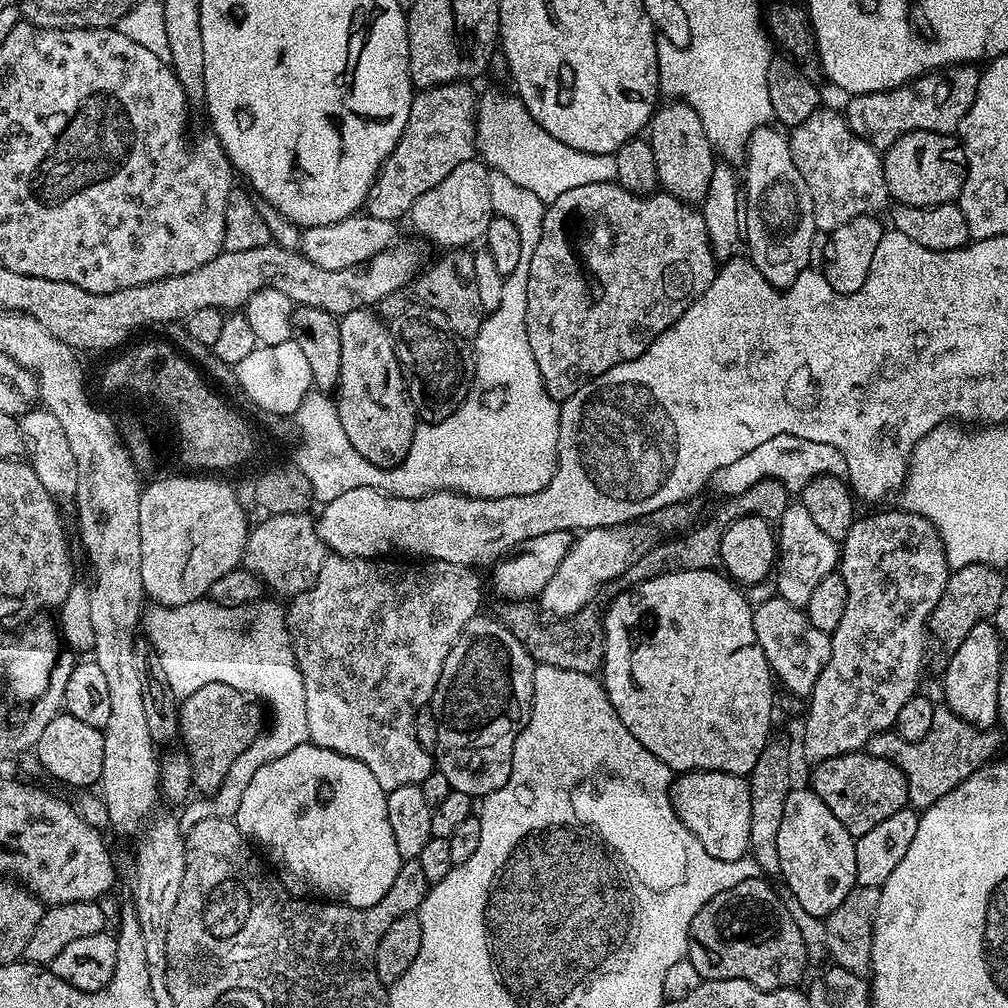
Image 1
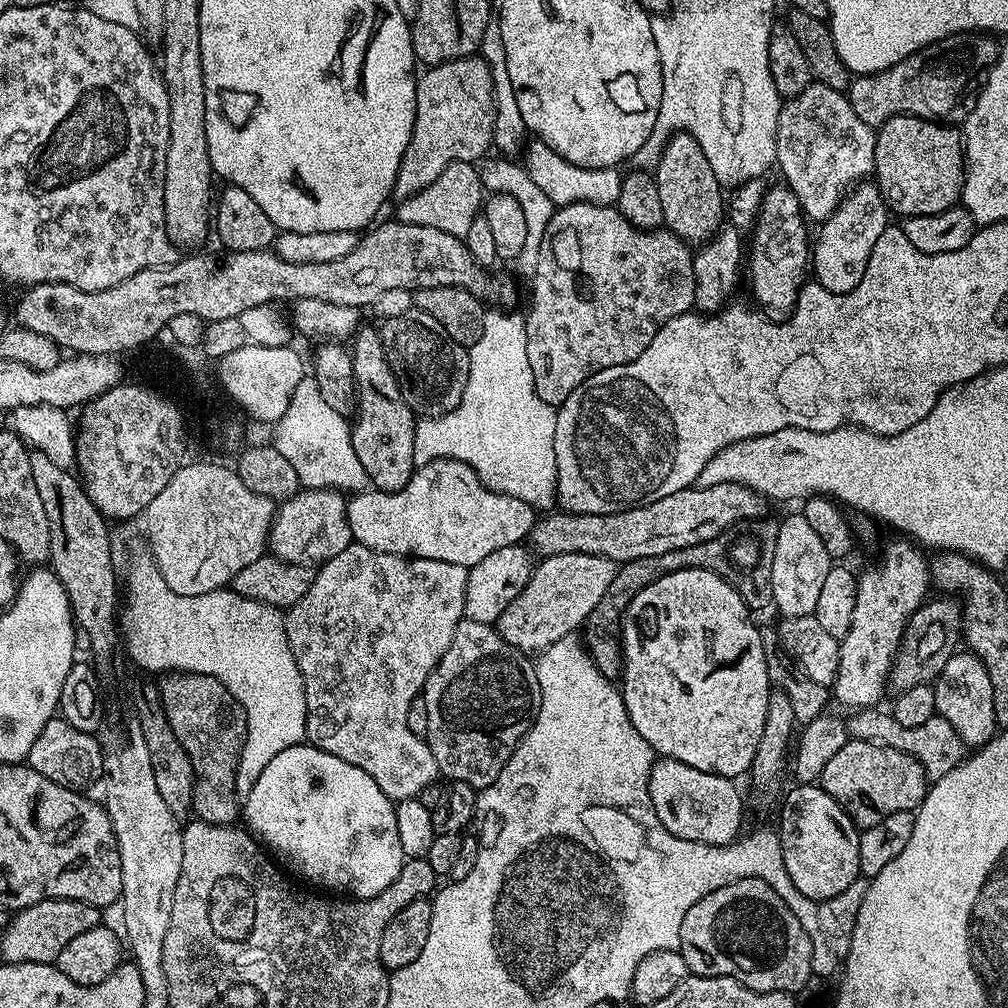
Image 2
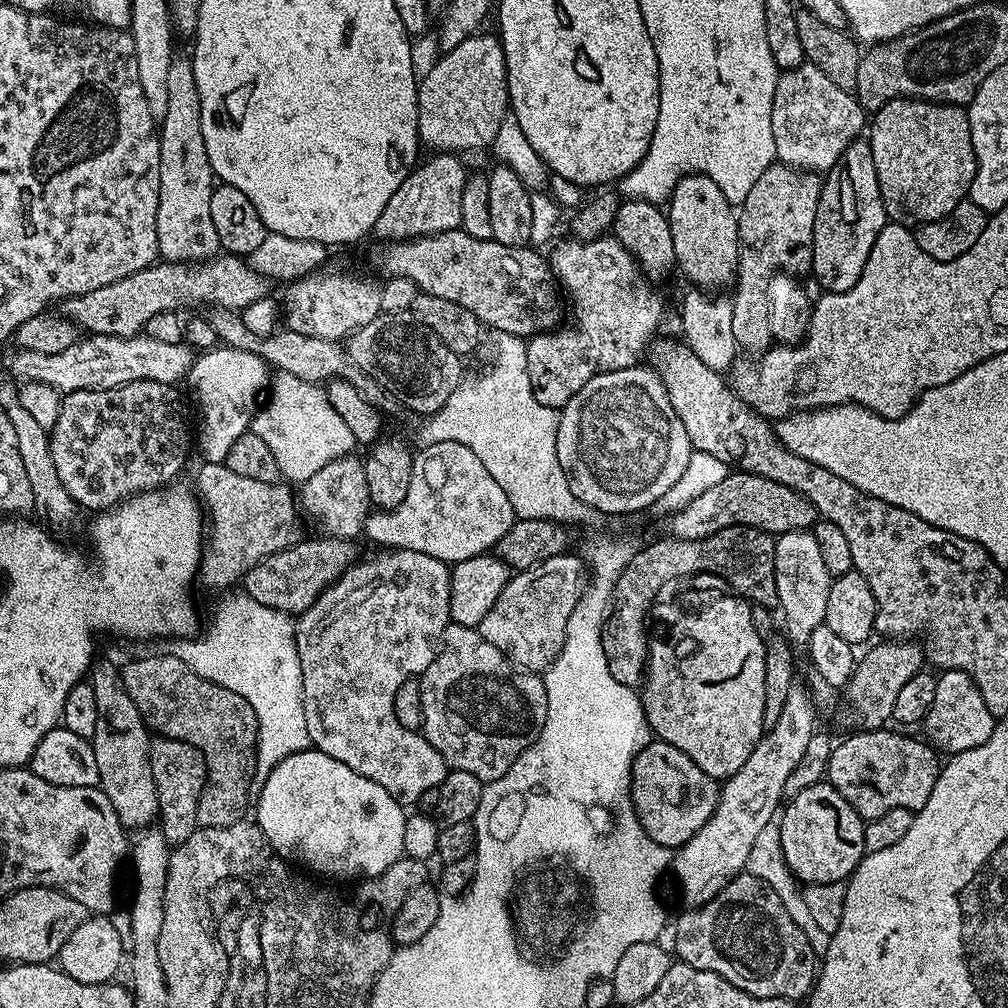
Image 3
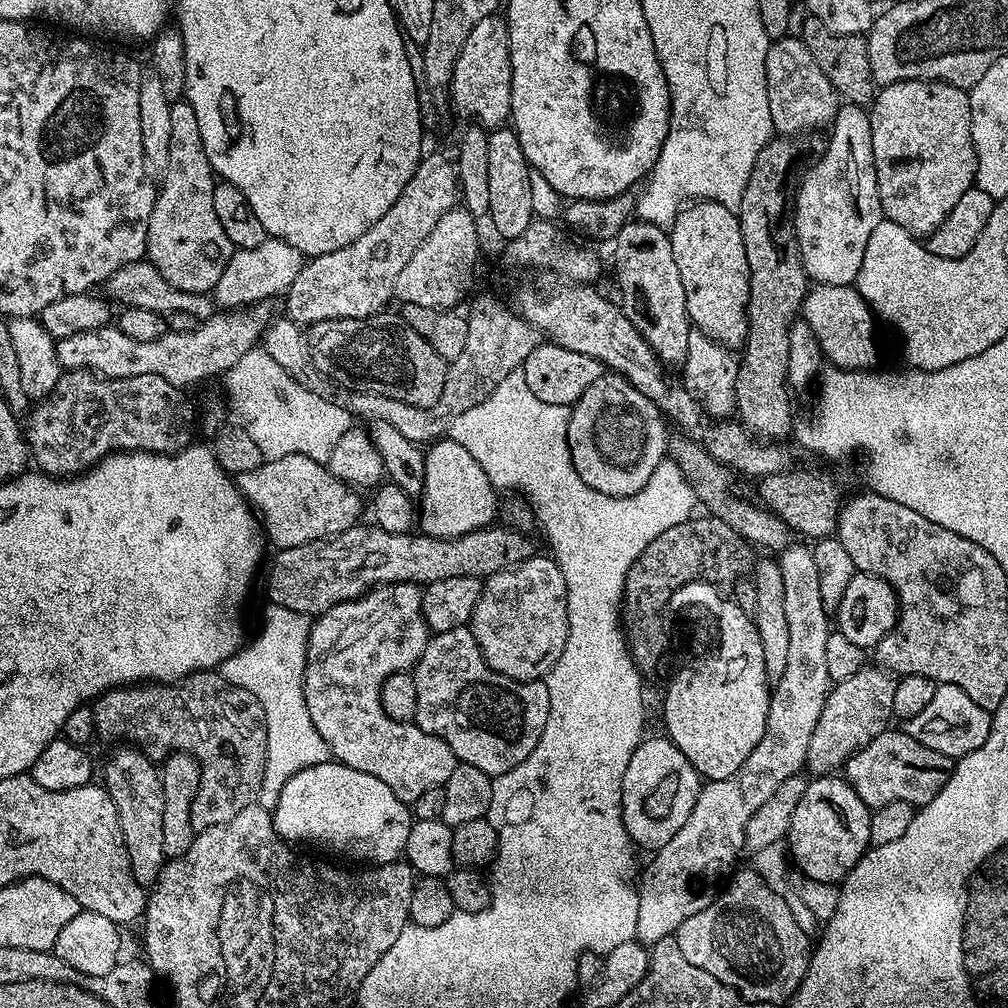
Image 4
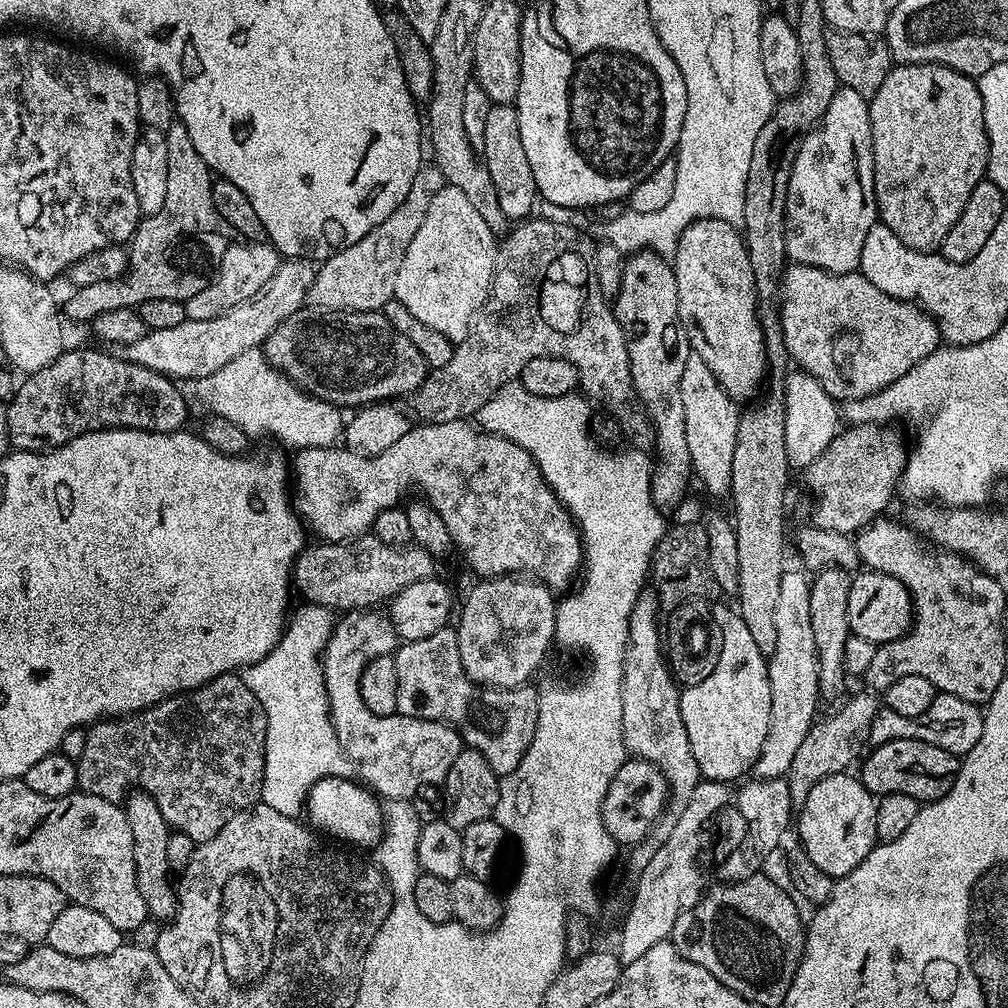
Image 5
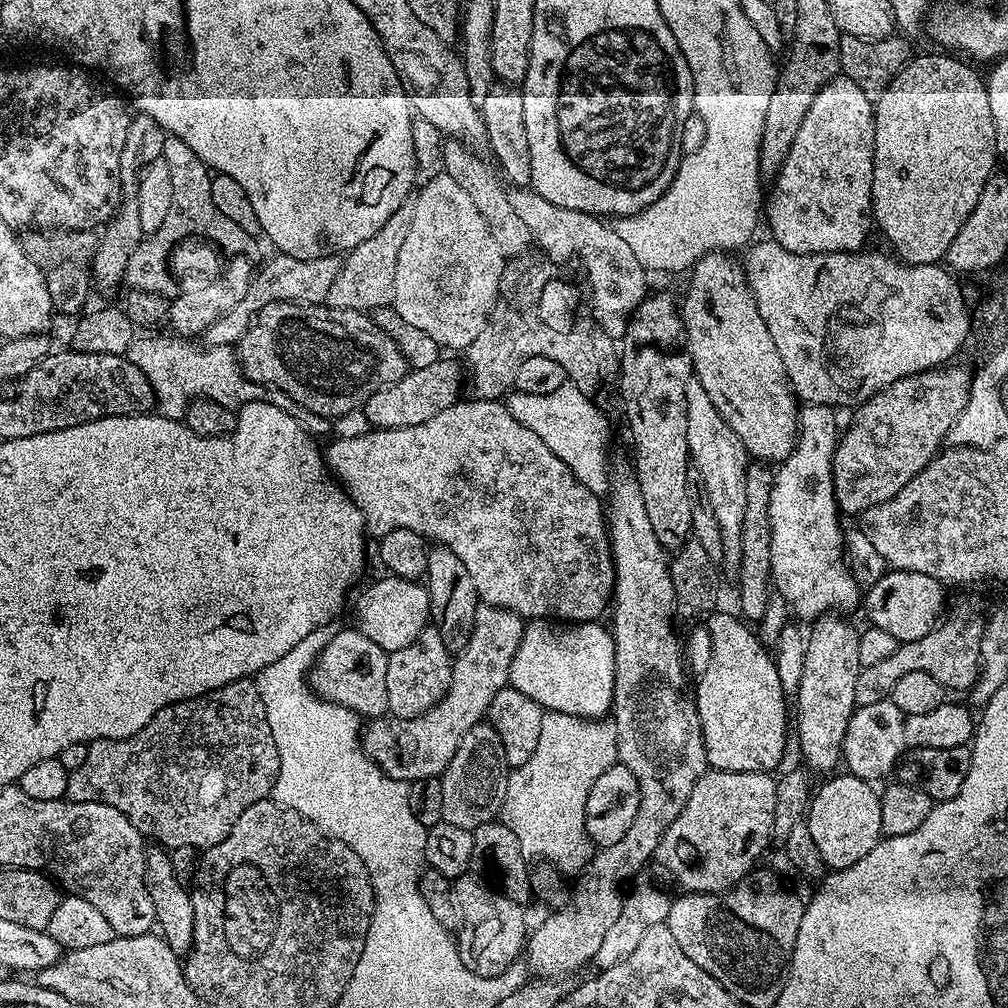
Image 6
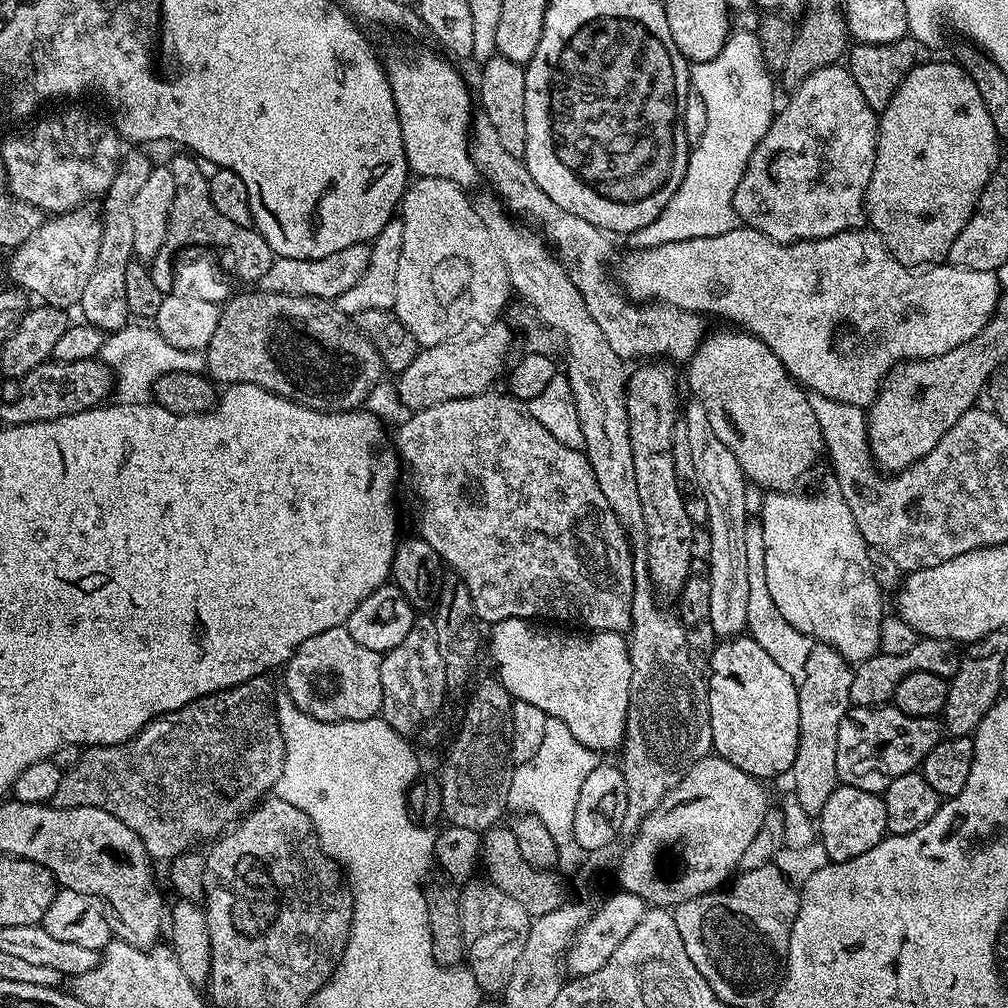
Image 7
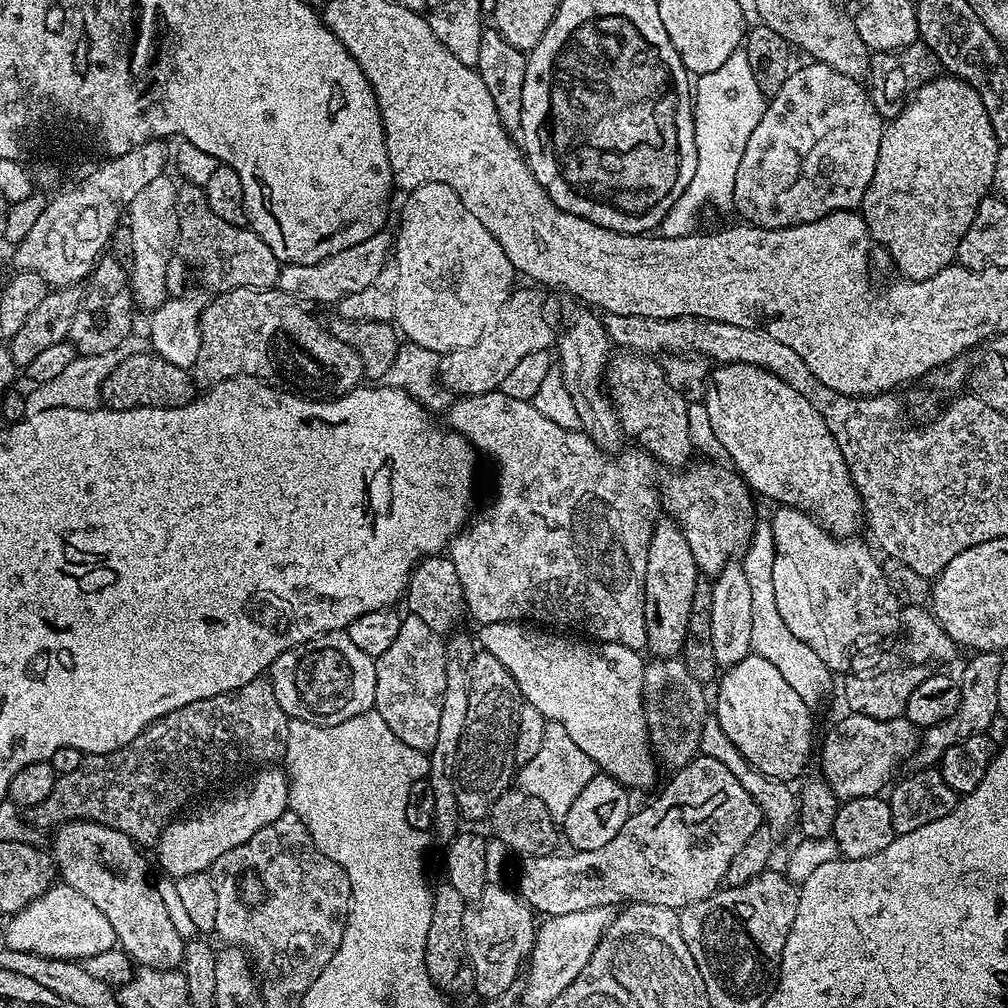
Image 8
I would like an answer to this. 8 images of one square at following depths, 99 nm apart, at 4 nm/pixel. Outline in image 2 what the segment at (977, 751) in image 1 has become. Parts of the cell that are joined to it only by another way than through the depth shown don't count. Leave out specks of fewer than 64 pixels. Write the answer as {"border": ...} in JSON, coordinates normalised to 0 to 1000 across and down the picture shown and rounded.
{"border":[[[866,700],[846,705],[842,709],[845,711],[840,711],[839,714],[842,731],[864,738],[874,738],[880,742],[895,744],[899,748],[903,748],[915,760],[922,775],[942,768],[942,764],[946,764],[946,760],[955,756],[958,739],[954,731],[946,724],[946,720],[942,720],[942,716],[938,716],[938,712],[927,709],[920,716],[915,716],[915,720],[895,720],[895,716],[891,716],[891,712],[887,712],[884,705],[872,706],[873,704],[872,701]]]}

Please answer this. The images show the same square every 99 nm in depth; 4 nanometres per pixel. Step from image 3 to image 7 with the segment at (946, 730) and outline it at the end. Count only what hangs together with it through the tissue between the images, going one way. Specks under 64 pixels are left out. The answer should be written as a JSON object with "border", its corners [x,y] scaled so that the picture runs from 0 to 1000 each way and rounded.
{"border":[[[887,700],[842,701],[839,712],[835,712],[835,720],[831,720],[831,772],[833,778],[876,788],[883,780],[883,776],[887,776],[887,772],[895,772],[895,768],[910,765],[916,759],[919,748],[923,748],[923,744],[927,744],[927,740],[934,732],[935,718],[928,710],[901,710]]]}

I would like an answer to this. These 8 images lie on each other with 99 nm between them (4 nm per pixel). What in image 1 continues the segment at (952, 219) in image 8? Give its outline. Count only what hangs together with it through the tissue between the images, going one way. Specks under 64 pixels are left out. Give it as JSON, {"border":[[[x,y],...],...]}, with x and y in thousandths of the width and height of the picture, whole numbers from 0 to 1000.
{"border":[[[899,131],[875,155],[882,195],[889,202],[931,204],[943,202],[956,184],[956,145],[939,131]]]}

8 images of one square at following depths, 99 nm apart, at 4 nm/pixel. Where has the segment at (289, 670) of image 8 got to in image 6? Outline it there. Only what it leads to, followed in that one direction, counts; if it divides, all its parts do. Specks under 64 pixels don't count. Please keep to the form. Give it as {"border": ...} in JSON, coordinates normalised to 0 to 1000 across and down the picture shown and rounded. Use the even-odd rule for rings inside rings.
{"border":[[[338,622],[333,631],[310,656],[306,668],[309,686],[319,694],[343,700],[358,712],[380,712],[386,709],[383,696],[383,661],[386,648],[352,622]],[[365,710],[365,711],[364,711]]]}

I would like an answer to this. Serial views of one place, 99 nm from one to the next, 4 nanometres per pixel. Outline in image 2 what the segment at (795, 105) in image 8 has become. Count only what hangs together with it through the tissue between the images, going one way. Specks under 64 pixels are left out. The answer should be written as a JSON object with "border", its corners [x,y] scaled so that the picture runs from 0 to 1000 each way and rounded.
{"border":[[[854,181],[842,189],[833,203],[823,212],[821,218],[813,223],[813,235],[809,235],[808,245],[804,250],[804,266],[810,274],[809,281],[814,282],[826,292],[839,292],[855,280],[867,240],[875,233],[875,228],[883,225],[883,207],[877,201],[877,193],[865,181]]]}

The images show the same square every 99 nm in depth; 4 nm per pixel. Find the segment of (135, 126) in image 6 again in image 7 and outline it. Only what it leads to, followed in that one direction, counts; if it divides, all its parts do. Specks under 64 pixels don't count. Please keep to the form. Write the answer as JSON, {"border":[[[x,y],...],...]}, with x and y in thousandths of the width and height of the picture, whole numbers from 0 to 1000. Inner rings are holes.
{"border":[[[127,149],[120,154],[119,164],[113,173],[113,181],[107,186],[101,195],[103,210],[101,209],[100,244],[97,246],[96,263],[81,291],[77,303],[82,320],[92,321],[103,330],[110,331],[128,320],[129,311],[125,304],[124,277],[125,268],[132,257],[133,220],[129,217],[129,204],[137,193],[137,188],[149,177],[153,160],[143,149]],[[131,150],[131,151],[127,151]]]}

